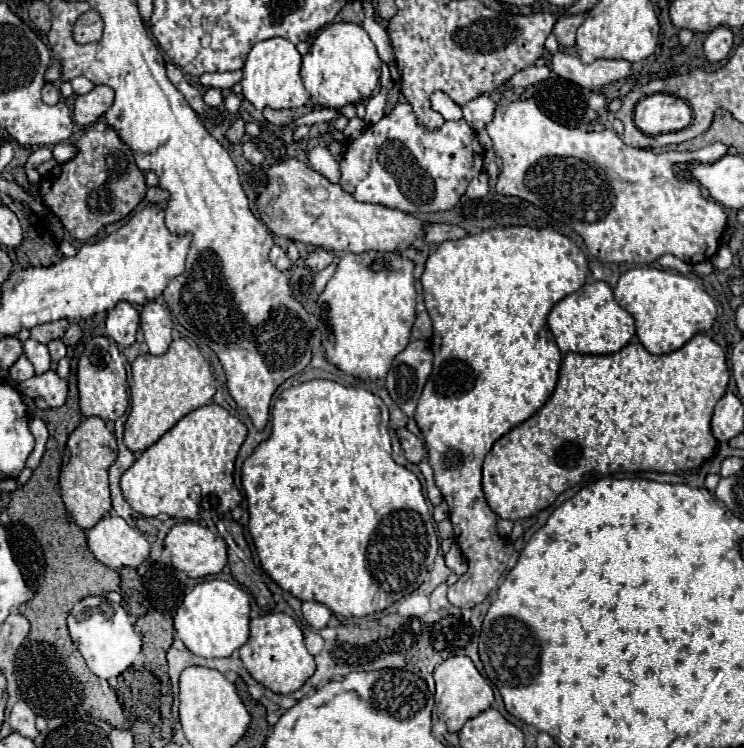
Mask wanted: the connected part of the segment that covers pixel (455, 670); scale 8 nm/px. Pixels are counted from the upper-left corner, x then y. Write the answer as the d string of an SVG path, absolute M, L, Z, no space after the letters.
M453 656L445 660L441 666L435 668L433 672L437 692L435 692L435 702L437 702L437 712L445 720L449 732L459 732L463 724L483 710L487 710L493 704L493 690L485 682L485 678L477 672L475 664L467 656Z

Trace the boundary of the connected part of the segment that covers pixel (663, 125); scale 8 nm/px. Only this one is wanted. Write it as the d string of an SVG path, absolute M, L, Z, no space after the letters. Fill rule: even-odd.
M651 94L635 106L635 124L649 136L681 130L691 120L689 104L673 94Z

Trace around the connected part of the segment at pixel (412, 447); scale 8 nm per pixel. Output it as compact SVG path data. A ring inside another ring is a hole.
M397 428L395 430L399 442L401 442L401 448L405 452L405 458L413 464L419 464L423 454L425 454L425 446L423 446L423 440L417 438L413 432L409 432L407 428Z

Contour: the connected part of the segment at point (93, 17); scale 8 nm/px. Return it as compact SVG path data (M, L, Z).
M93 10L81 14L79 20L75 22L73 38L75 38L79 44L99 42L99 40L101 40L101 34L103 34L103 20L101 20L101 16L99 16L97 12L93 12Z

